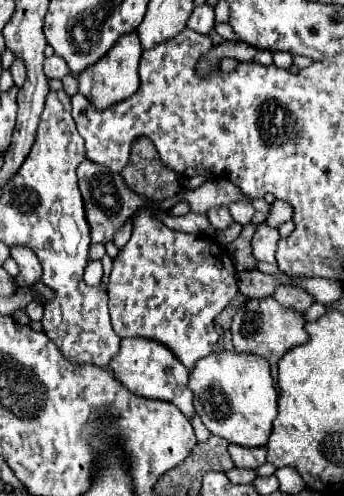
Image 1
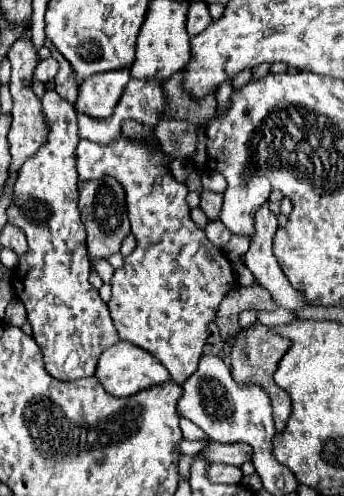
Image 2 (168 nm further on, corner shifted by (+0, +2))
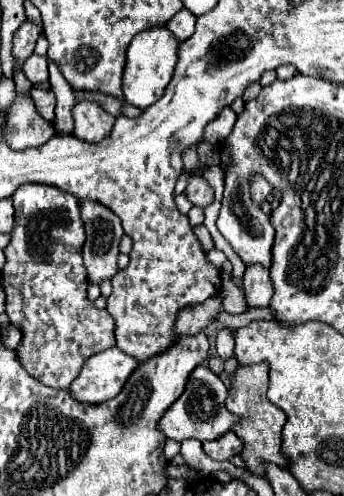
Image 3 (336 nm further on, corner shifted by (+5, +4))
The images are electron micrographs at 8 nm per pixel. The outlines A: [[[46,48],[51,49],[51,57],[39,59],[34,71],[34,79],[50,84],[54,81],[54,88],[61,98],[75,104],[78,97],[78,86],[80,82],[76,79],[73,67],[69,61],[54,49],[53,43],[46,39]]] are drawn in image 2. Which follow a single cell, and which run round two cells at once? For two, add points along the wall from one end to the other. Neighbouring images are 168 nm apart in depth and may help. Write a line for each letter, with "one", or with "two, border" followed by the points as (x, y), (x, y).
A: two, border (52, 55), (59, 67), (54, 75), (54, 80)

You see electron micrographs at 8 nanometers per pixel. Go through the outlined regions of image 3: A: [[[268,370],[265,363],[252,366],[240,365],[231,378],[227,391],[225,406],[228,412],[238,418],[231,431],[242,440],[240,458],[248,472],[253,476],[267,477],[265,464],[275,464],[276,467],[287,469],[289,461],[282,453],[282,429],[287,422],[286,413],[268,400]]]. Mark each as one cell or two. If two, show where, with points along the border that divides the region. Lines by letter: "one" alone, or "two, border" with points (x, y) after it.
A: one

